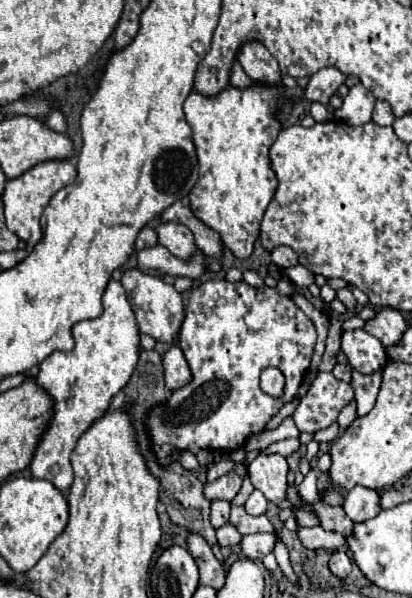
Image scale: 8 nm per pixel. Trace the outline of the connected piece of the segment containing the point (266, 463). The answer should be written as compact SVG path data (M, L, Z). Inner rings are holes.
M260 454L248 468L248 476L270 502L280 504L286 498L288 464L280 454Z

